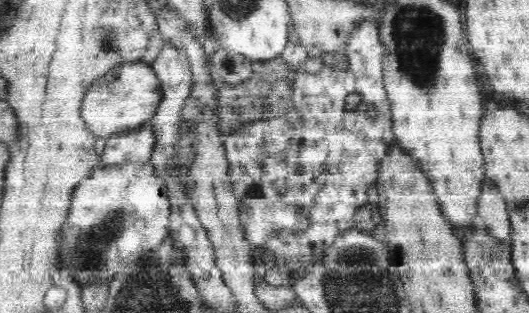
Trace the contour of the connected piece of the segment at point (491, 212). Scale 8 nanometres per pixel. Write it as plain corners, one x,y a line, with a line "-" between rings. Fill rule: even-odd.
484,180
483,195
479,203
481,225
493,238
501,242
510,241
511,214
508,211
506,200
492,180

